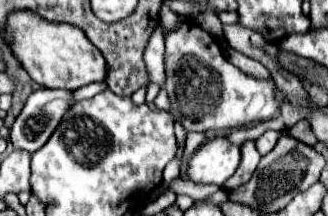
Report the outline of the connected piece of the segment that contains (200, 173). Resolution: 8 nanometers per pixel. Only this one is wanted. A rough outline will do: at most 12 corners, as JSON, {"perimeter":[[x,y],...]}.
{"perimeter":[[211,137],[193,153],[187,175],[221,183],[237,171],[239,145]]}

